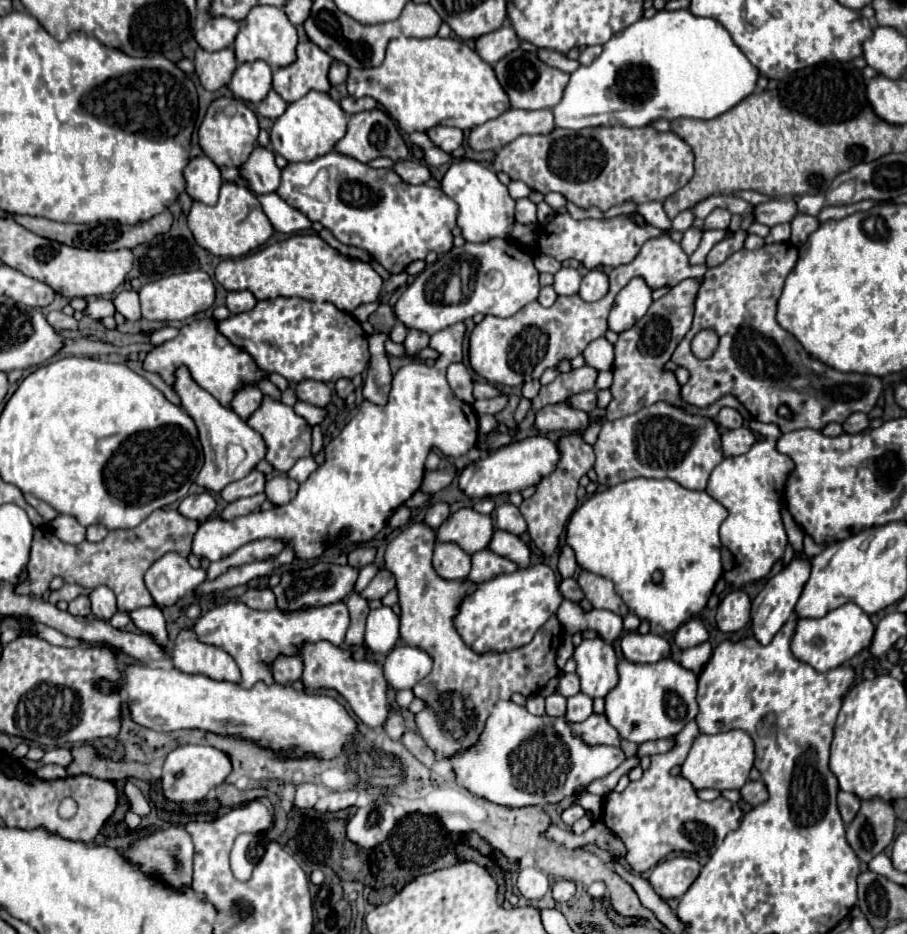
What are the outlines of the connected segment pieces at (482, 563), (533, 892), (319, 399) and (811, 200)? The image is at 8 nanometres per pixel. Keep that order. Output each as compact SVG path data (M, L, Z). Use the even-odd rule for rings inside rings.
M481 550L471 556L471 572L469 572L467 580L483 582L483 580L491 580L491 576L509 574L515 570L517 570L517 564L511 564L511 560L501 558L493 550Z
M523 868L517 878L517 888L527 900L539 900L549 892L549 876L537 868Z
M301 380L293 386L297 400L313 404L313 406L327 406L331 402L331 390L325 382L317 380Z
M807 194L807 196L799 196L797 198L797 204L799 204L799 212L801 214L817 216L827 202L825 202L825 194L817 194L817 196L809 196Z

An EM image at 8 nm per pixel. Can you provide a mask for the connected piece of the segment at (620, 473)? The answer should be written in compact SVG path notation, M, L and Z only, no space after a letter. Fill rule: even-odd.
M657 402L653 406L641 408L639 412L613 420L613 422L605 420L593 448L597 454L595 472L599 478L599 484L603 484L603 486L615 486L625 480L645 476L645 478L671 478L671 480L679 482L683 488L705 490L709 474L723 460L721 434L717 430L717 424L707 416L687 414L683 408L671 406L667 402Z

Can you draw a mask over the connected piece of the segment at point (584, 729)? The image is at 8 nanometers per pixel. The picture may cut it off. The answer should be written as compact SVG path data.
M591 714L587 720L583 720L579 724L569 722L569 728L571 728L573 736L581 738L589 746L597 746L597 744L619 746L619 740L621 740L617 730L607 722L607 718L603 714Z

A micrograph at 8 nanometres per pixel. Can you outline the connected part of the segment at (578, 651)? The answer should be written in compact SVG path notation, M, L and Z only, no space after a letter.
M601 638L587 640L575 646L573 660L581 678L581 692L591 698L603 698L617 684L617 654L611 644Z

